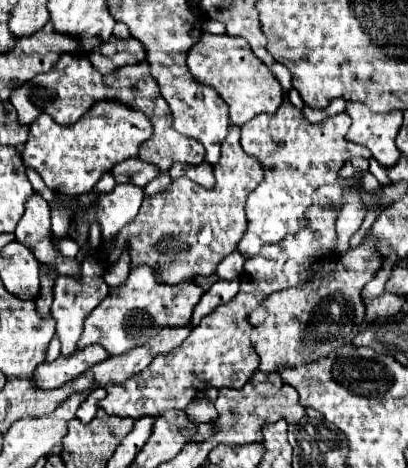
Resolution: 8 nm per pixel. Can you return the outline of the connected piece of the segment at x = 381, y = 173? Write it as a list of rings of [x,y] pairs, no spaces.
[[[373,157],[369,159],[369,171],[377,177],[377,181],[379,181],[381,185],[389,185],[389,183],[391,183],[389,177],[387,177],[387,169],[381,167],[381,165],[377,165],[377,161],[373,161]]]

